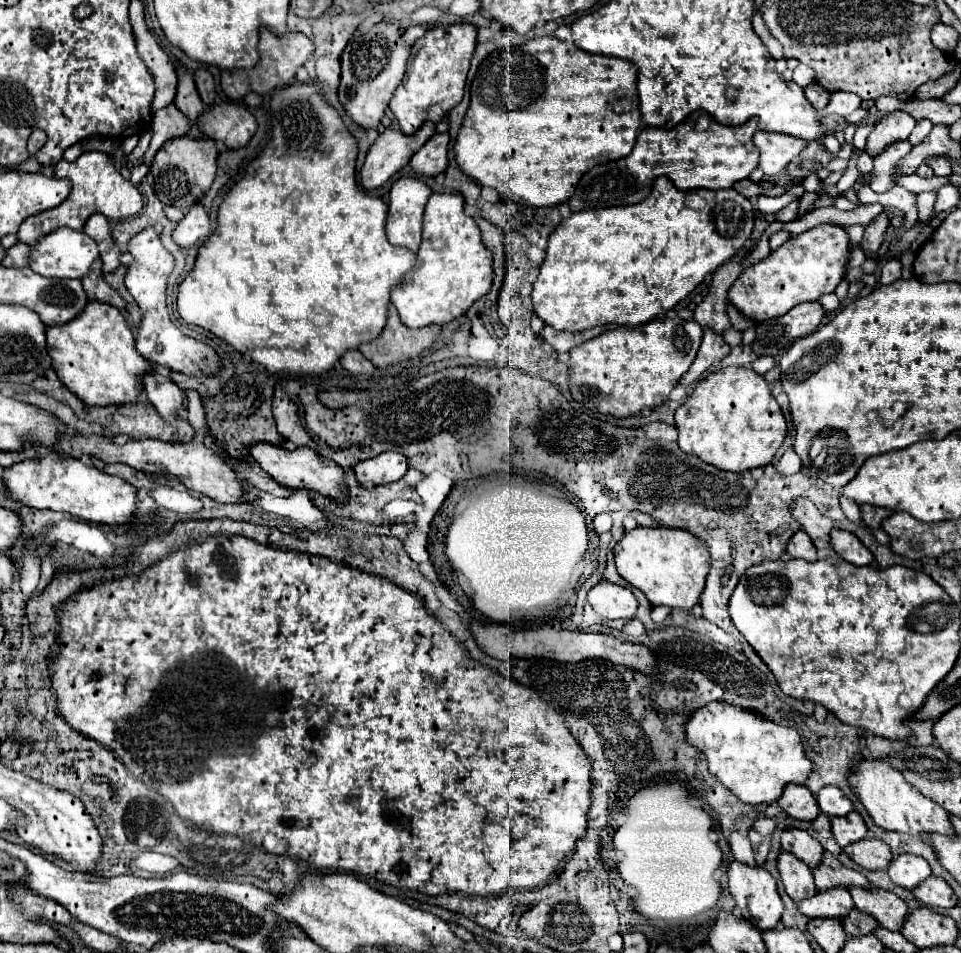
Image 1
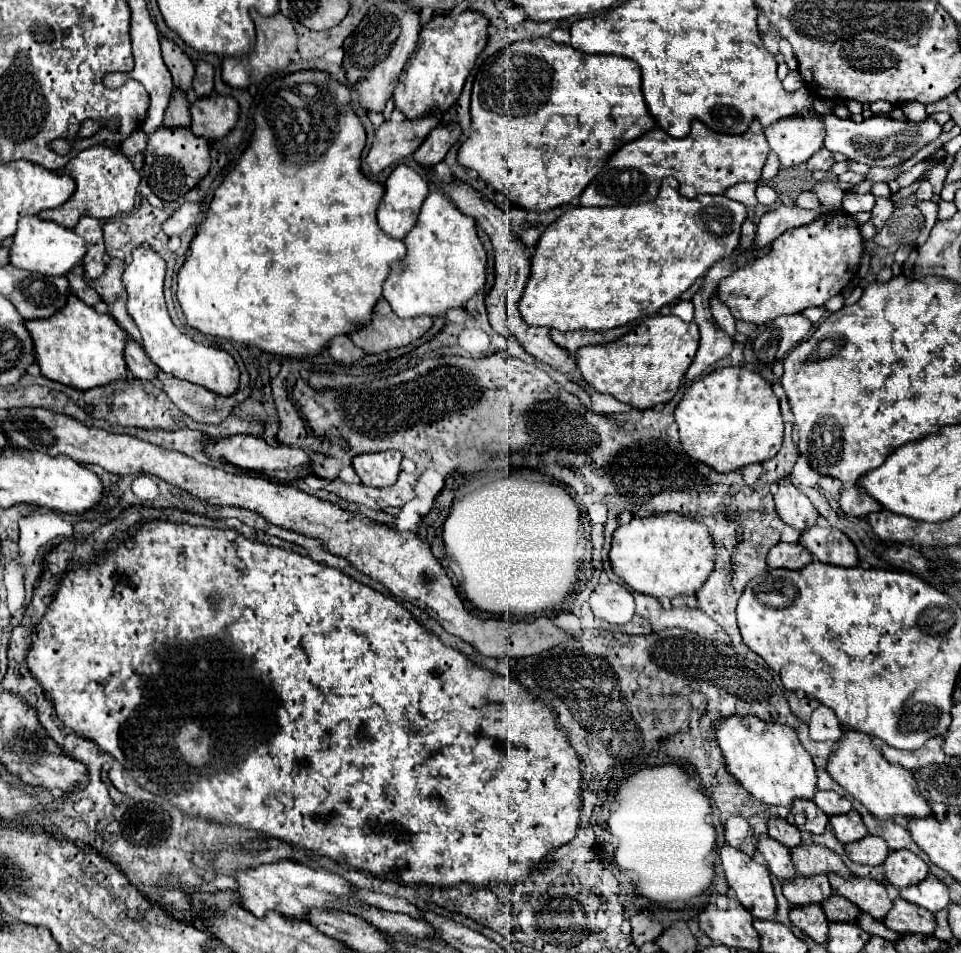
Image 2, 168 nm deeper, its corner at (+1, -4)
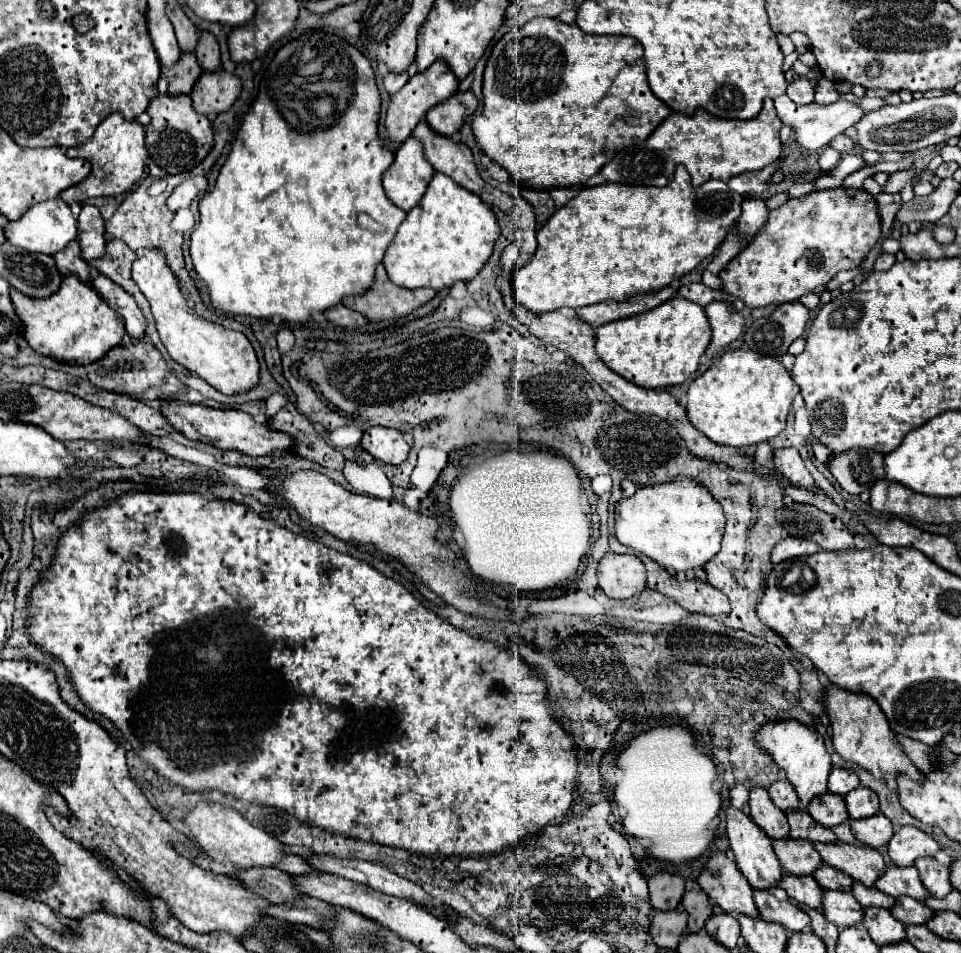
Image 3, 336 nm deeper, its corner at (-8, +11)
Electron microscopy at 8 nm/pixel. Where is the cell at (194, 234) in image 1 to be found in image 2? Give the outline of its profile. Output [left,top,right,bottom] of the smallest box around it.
[163,202,201,236]

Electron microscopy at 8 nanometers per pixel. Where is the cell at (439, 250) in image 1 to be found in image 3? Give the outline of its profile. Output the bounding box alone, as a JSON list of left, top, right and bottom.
[382,173,498,291]

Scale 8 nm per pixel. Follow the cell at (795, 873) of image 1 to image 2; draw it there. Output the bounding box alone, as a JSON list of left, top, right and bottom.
[757,834,797,880]

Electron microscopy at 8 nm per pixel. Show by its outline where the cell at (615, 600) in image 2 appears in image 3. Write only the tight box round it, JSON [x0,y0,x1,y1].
[598,551,646,601]

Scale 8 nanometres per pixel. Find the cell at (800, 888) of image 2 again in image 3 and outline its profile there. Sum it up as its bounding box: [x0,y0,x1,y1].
[774,841,822,877]

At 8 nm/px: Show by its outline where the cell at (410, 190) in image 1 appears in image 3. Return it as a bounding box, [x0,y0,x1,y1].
[384,137,434,211]

